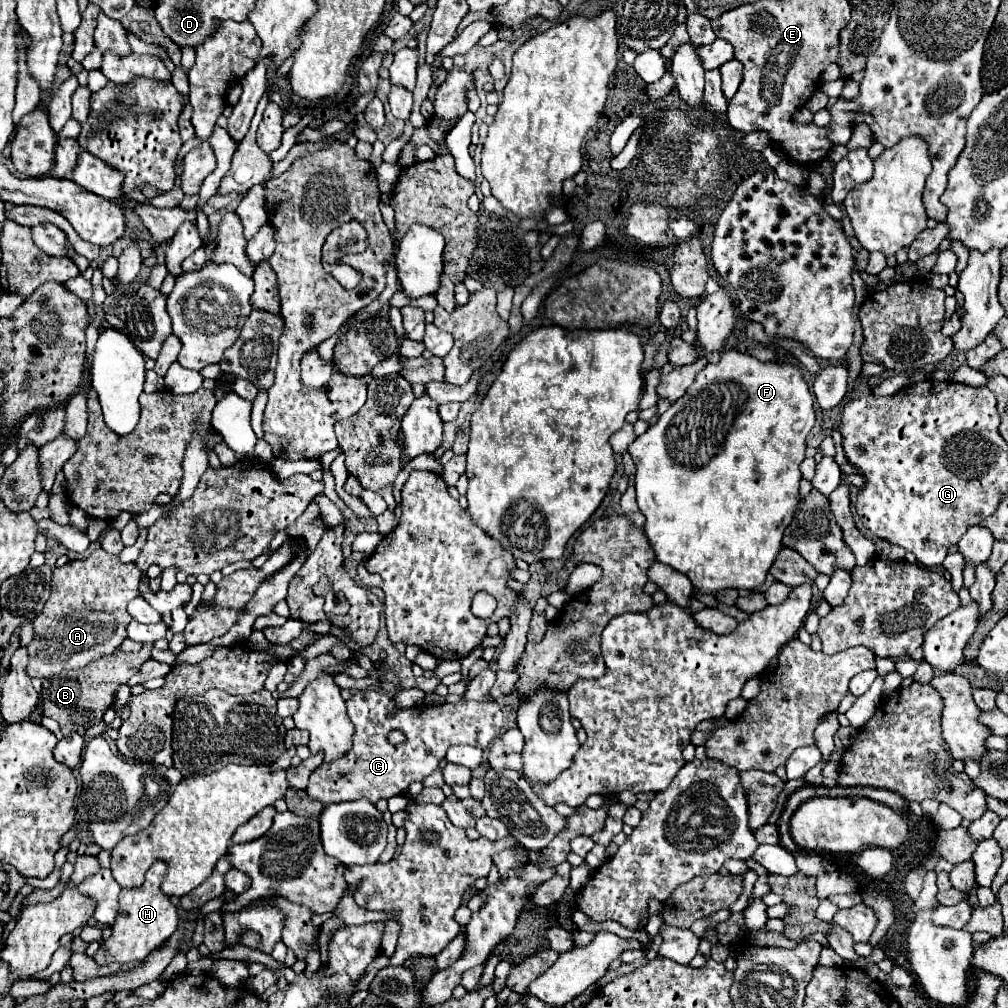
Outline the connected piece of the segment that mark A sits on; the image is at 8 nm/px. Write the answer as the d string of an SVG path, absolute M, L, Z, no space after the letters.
M101 549L93 551L87 559L69 561L65 567L53 569L51 595L49 595L43 611L33 621L35 635L27 647L29 677L47 679L51 675L61 673L63 669L81 669L87 663L91 663L103 655L111 655L121 645L121 641L127 637L127 623L131 621L127 617L127 603L139 595L139 589L137 589L139 577L141 577L141 571L135 567L135 563L125 565L119 561L119 557L103 553Z

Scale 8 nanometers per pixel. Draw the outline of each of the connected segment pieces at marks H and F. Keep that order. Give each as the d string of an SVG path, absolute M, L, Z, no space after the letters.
M157 861L149 867L145 875L145 883L139 889L123 889L119 893L119 911L117 911L119 915L111 925L113 929L111 937L105 939L105 945L93 957L97 965L109 965L113 961L117 963L143 961L157 945L161 945L161 941L165 941L175 933L177 909L171 905L169 897L163 895L159 889L165 871L167 871L167 865L163 861Z
M731 349L731 351L721 353L717 363L709 363L703 371L699 371L693 385L687 389L687 393L681 399L677 399L659 417L659 421L655 425L651 425L643 435L639 435L629 447L629 455L633 457L635 467L637 467L637 473L635 473L637 503L639 503L641 513L647 519L643 529L657 555L657 561L687 575L691 579L693 587L701 593L715 593L715 591L723 591L727 587L753 589L753 587L761 585L781 549L781 537L787 527L785 515L793 515L795 505L799 501L797 499L799 481L801 481L799 465L805 459L806 439L813 423L815 423L815 411L813 411L813 397L809 393L809 385L805 383L801 369L797 369L789 363L775 363L775 361L763 363L751 355Z

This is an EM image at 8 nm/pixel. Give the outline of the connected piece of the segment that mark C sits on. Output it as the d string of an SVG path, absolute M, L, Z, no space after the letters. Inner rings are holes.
M355 691L355 695L347 701L347 711L349 719L355 725L355 735L353 735L353 749L343 755L339 761L333 761L331 765L321 765L317 767L307 785L307 795L309 799L321 801L323 805L327 803L339 803L339 801L355 801L355 799L369 799L371 803L377 803L379 799L389 799L393 795L403 795L407 787L413 781L423 781L429 773L433 773L439 767L439 761L445 757L445 751L451 745L473 745L479 749L487 749L495 735L503 731L503 713L495 701L489 703L479 703L479 701L459 701L455 705L443 703L435 707L411 707L411 709L397 709L395 701L381 693L381 691ZM389 731L401 731L405 735L403 745L391 745L387 735Z

